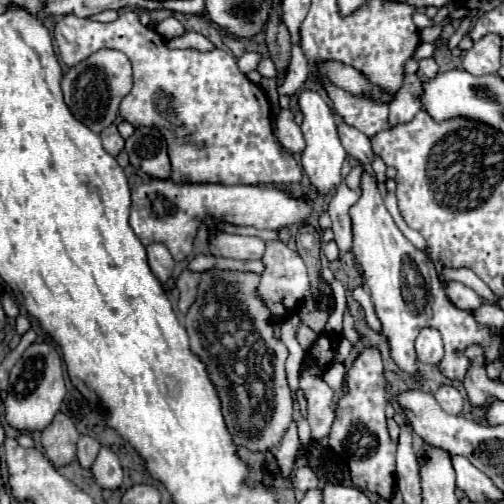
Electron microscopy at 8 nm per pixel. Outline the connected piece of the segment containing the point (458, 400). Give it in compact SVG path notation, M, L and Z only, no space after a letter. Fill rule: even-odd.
M442 385L436 393L434 393L436 401L440 403L440 407L450 413L450 415L460 415L462 413L462 405L464 405L464 399L462 395L452 387L452 385Z

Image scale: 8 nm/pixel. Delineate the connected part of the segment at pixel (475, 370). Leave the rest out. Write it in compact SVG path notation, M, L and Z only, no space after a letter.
M470 345L466 355L472 359L472 369L468 369L464 379L464 389L468 393L468 401L472 407L486 407L488 399L500 391L500 383L494 383L486 377L486 367L482 365L482 349L478 345Z

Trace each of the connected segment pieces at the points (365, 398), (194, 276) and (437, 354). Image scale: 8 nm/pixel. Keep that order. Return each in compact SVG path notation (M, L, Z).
M366 347L346 371L346 389L336 403L334 425L328 447L348 463L350 479L356 487L390 501L396 487L396 443L386 427L386 379L382 355L376 347Z
M182 271L182 275L178 277L178 289L180 289L180 301L178 301L178 307L180 307L182 313L188 311L188 305L190 305L190 303L194 301L194 297L196 297L198 275L200 275L200 273Z
M422 329L416 339L416 357L420 363L426 365L438 365L444 357L442 349L442 337L436 333L436 329Z

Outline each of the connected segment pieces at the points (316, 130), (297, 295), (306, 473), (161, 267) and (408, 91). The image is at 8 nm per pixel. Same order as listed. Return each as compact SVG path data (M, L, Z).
M312 89L300 91L298 105L300 105L300 111L304 115L302 133L306 139L306 149L302 151L302 169L320 193L328 193L330 189L334 189L340 183L340 169L342 169L344 159L346 159L346 151L344 151L340 137L338 137L336 117L334 117L332 109L328 107L328 103Z
M268 241L262 261L264 261L266 269L262 273L258 293L260 293L260 297L264 297L264 301L268 301L268 307L272 309L272 321L276 323L286 315L294 315L298 303L308 295L308 291L310 291L308 273L306 273L306 265L300 259L300 255L290 251L288 245L282 241Z
M300 467L296 471L296 479L294 479L294 487L300 491L308 491L308 489L318 489L318 477L314 475L314 471L310 467Z
M152 243L146 247L146 253L148 253L148 265L152 269L152 273L158 277L160 283L164 283L170 273L172 273L172 267L174 267L174 259L170 257L168 249L160 243Z
M416 73L406 75L398 95L390 103L390 123L392 125L408 123L420 111L422 95L424 95L424 83L420 81L420 77Z

